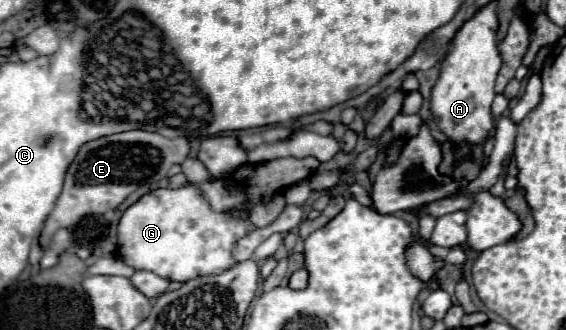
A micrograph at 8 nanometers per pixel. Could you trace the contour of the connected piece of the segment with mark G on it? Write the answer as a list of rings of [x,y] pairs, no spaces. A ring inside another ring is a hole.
[[[181,186],[181,188],[159,188],[143,198],[139,198],[131,208],[125,210],[119,222],[119,258],[133,266],[135,270],[149,270],[163,278],[187,282],[197,276],[217,274],[231,268],[235,262],[231,258],[233,244],[251,232],[251,222],[241,220],[237,212],[213,212],[209,202],[203,198],[197,186]]]

